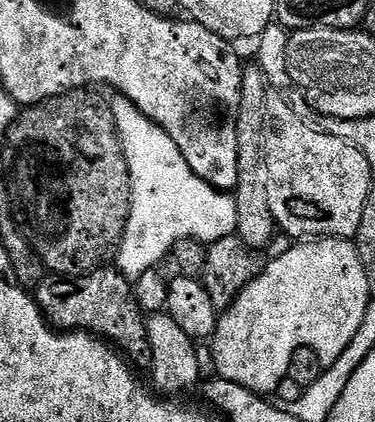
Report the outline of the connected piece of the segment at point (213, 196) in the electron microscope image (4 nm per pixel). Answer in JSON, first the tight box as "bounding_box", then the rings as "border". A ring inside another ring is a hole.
{"bounding_box":[110,94,238,283],"border":[[[117,94],[110,104],[123,140],[132,181],[131,214],[116,253],[116,267],[134,283],[148,271],[161,266],[161,261],[167,260],[176,243],[186,237],[211,245],[235,234],[238,207],[233,194],[215,188],[193,172],[173,137],[158,122],[146,116],[130,98]],[[178,171],[184,171],[182,195],[176,195],[176,199],[170,201],[166,189],[172,181],[172,173]]]}

